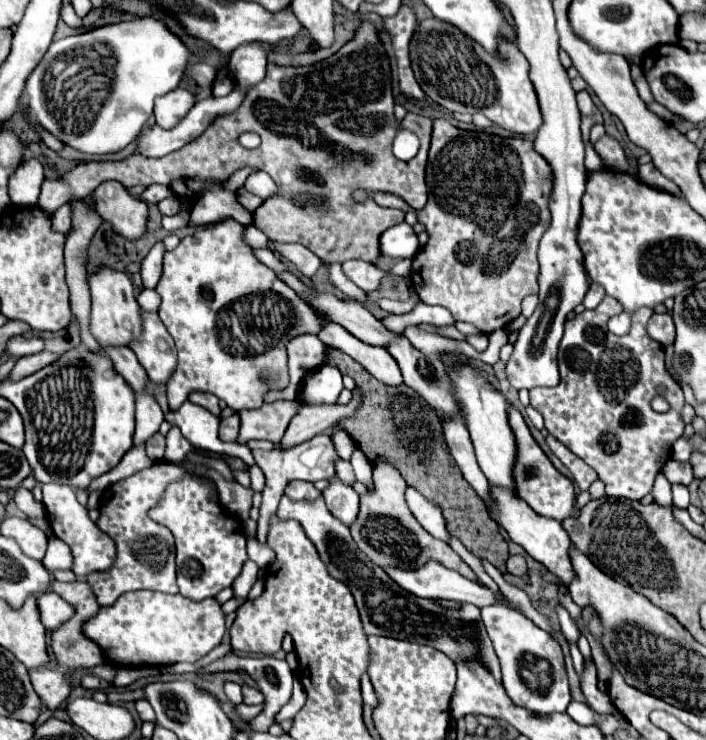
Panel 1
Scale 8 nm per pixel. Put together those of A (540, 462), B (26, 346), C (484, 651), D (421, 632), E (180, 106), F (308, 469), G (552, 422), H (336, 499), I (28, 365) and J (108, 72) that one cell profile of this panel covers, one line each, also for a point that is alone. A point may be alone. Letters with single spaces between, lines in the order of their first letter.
A
B
C D
E
F
G
H
I
J

